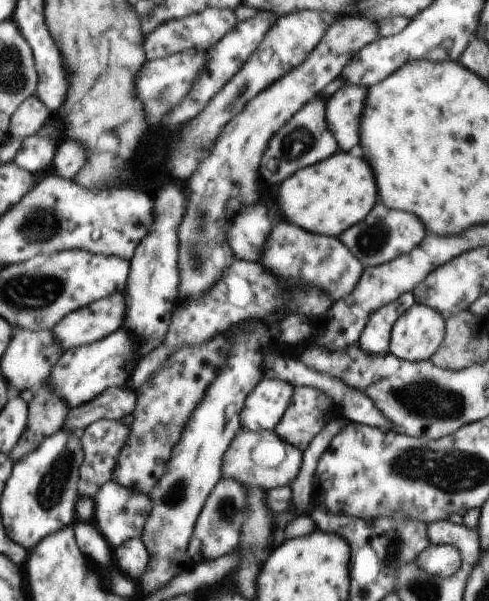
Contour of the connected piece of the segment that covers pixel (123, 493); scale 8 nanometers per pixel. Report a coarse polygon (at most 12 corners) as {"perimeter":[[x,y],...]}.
{"perimeter":[[110,479],[93,523],[113,548],[144,535],[152,498]]}

